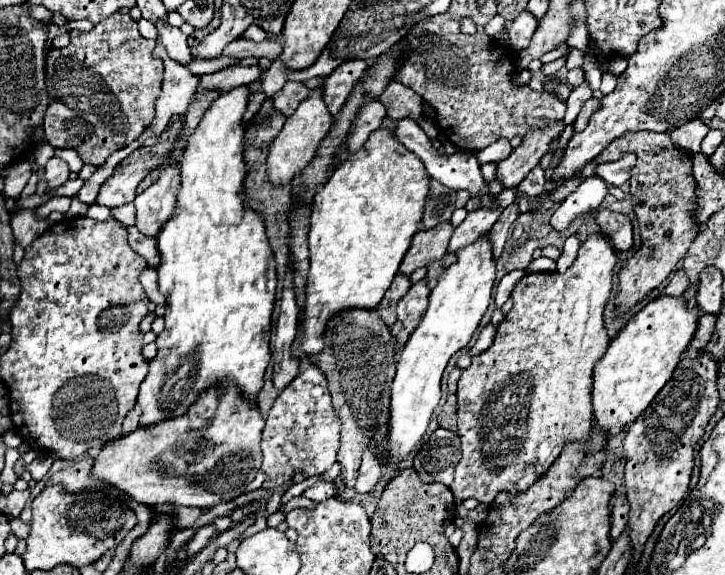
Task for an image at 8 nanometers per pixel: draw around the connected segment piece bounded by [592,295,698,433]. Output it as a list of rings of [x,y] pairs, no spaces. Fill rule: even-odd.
[[[660,295],[654,301],[650,301],[642,311],[638,311],[626,323],[626,327],[620,329],[620,333],[610,341],[608,351],[602,355],[602,359],[598,359],[592,371],[592,411],[594,411],[594,421],[600,429],[616,433],[620,429],[630,427],[632,421],[636,421],[646,411],[646,407],[652,403],[656,393],[666,385],[668,377],[678,365],[680,355],[684,353],[684,349],[688,347],[694,335],[696,321],[698,321],[698,313],[688,311],[686,301],[682,297],[676,299],[676,297]]]

